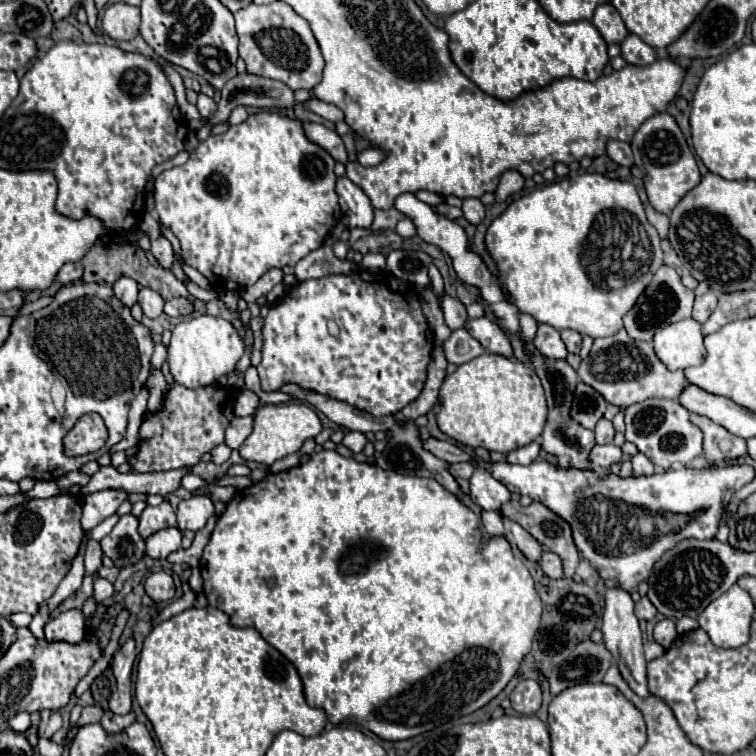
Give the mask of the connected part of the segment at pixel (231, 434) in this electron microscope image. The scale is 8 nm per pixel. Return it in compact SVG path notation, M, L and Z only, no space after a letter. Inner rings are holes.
M247 416L247 418L235 418L229 426L227 426L227 432L225 432L225 444L229 448L239 448L245 438L251 434L253 430L253 416Z

